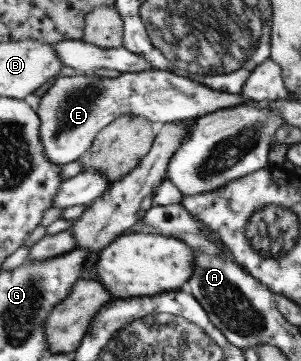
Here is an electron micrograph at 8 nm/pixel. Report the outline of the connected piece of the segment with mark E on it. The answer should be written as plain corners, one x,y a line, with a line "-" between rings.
145,69
135,73
119,73
115,78
109,77
90,77
83,75
80,71
73,76
57,77
55,81
39,96
37,109
39,126
38,135
43,147
44,159
53,165
65,165
76,161
91,146
93,138
97,132
111,120
119,115
139,115
149,121
161,121
161,123
176,122
179,120
201,117
217,109
225,107
235,107
243,103
253,103
253,107
263,107
263,102
251,101
243,98
240,94
218,92
209,89
205,85
197,83
194,79
175,75
159,69

